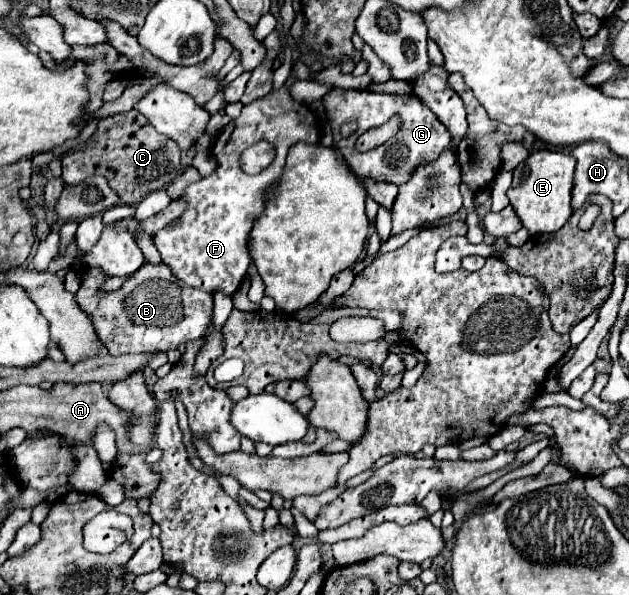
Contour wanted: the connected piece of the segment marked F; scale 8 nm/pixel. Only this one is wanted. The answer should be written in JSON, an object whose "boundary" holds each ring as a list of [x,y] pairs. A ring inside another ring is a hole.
{"boundary":[[[281,88],[271,92],[247,106],[239,118],[231,120],[223,132],[217,136],[211,152],[217,162],[217,170],[191,184],[183,198],[187,200],[187,210],[181,214],[177,228],[159,230],[153,238],[161,258],[171,266],[173,274],[187,286],[201,288],[207,292],[223,290],[233,294],[239,288],[241,278],[251,262],[247,250],[247,238],[251,234],[251,224],[263,214],[267,198],[279,186],[279,178],[285,168],[287,150],[295,142],[319,144],[319,118],[315,112],[291,98],[291,94]],[[255,142],[271,142],[275,148],[275,160],[261,174],[245,174],[241,168],[241,154]]]}

